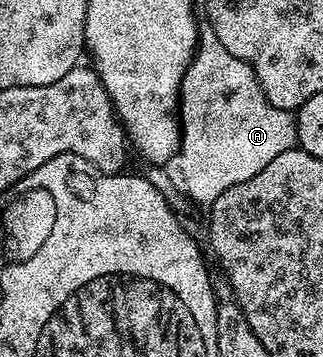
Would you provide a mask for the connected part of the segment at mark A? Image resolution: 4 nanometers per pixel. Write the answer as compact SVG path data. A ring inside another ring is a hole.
M208 27L199 32L198 47L194 50L194 57L190 60L190 66L186 69L186 74L182 80L180 124L182 126L182 146L178 148L176 166L178 165L179 171L182 172L182 181L186 184L187 195L202 207L209 207L216 199L220 199L220 195L224 195L224 191L228 191L228 187L236 187L236 183L244 183L244 179L252 179L252 175L264 171L264 167L268 167L268 163L272 163L272 159L276 159L276 155L284 155L284 151L295 148L298 140L298 122L295 114L289 109L281 109L268 103L268 99L256 79L254 68L248 63L236 59L236 55L232 55L232 51L226 50L224 43L220 43L220 39L216 39L216 31L212 31Z

